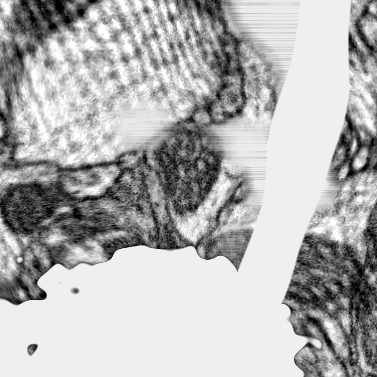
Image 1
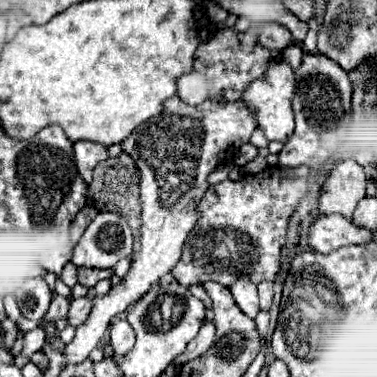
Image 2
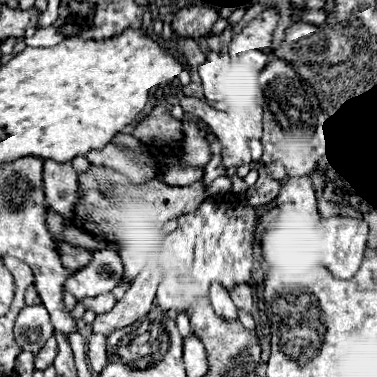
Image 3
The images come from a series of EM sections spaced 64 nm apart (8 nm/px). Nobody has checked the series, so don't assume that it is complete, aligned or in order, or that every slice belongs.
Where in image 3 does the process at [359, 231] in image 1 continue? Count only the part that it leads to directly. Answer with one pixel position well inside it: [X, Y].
[209, 242]

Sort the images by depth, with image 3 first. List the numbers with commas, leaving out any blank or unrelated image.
3, 2, 1

